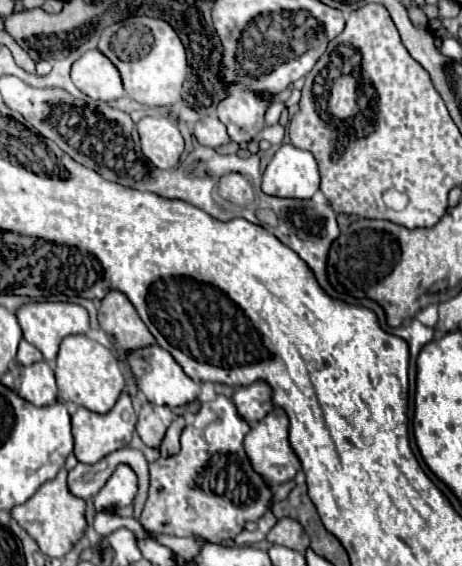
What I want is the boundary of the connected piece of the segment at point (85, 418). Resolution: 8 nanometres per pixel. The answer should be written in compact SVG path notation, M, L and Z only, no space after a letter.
M124 391L120 395L120 399L116 401L116 405L104 413L104 415L98 415L98 413L92 413L84 407L78 407L76 413L72 415L72 433L74 433L74 455L80 463L98 463L102 457L106 457L108 453L116 451L116 449L122 449L122 447L128 447L130 439L132 439L132 433L134 433L134 427L136 427L136 411L132 407L132 399L130 395Z

